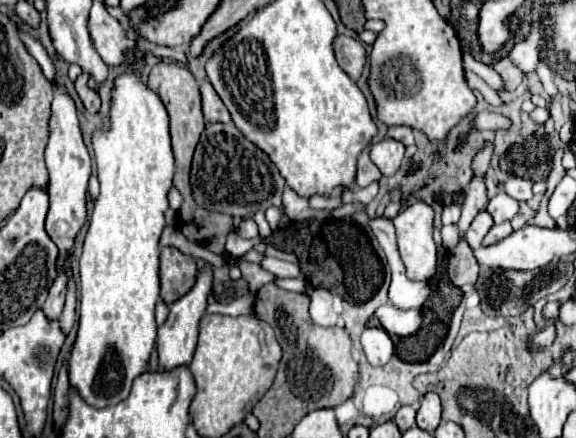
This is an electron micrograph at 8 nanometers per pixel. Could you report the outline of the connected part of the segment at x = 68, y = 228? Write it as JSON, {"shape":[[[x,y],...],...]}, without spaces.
{"shape":[[[19,29],[19,37],[25,45],[25,49],[31,53],[31,57],[39,63],[43,75],[47,77],[47,81],[53,87],[53,101],[51,101],[51,117],[49,117],[49,143],[45,148],[44,159],[49,175],[49,209],[45,219],[45,229],[47,235],[55,241],[55,245],[59,247],[59,275],[49,291],[49,297],[43,305],[43,313],[49,321],[59,319],[61,311],[63,311],[63,303],[65,303],[65,287],[67,287],[67,277],[61,271],[61,265],[65,261],[65,255],[71,253],[73,247],[73,239],[79,233],[81,225],[86,222],[87,217],[87,181],[91,175],[91,159],[87,153],[87,147],[83,143],[81,137],[81,129],[79,129],[79,121],[77,121],[77,109],[75,109],[75,101],[71,99],[71,95],[67,93],[65,85],[57,85],[57,69],[51,61],[51,57],[47,55],[45,47],[31,37],[27,31]]]}

